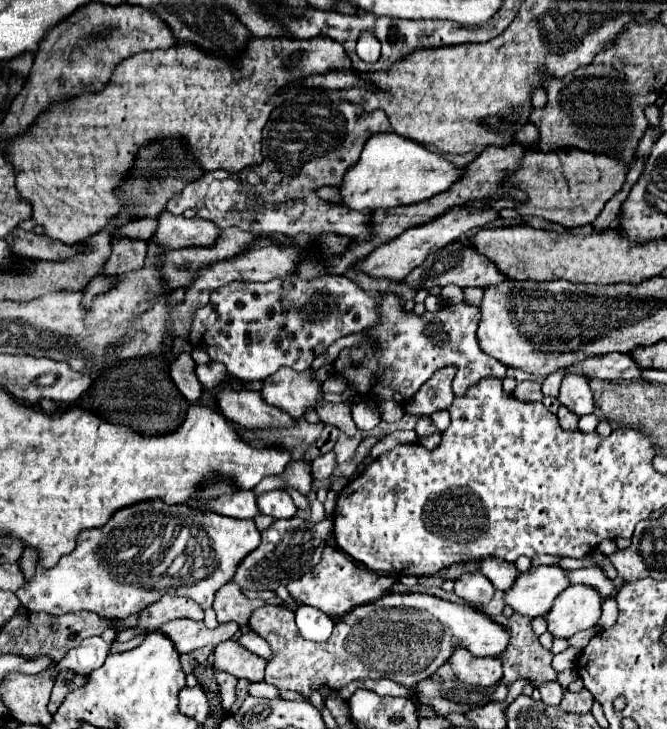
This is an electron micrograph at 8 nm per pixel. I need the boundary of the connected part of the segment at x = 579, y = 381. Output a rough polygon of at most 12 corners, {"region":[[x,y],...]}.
{"region":[[582,375],[562,379],[558,401],[576,415],[594,413],[594,393]]}

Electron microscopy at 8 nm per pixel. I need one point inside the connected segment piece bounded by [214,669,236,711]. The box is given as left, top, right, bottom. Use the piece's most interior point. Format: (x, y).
(227, 683)

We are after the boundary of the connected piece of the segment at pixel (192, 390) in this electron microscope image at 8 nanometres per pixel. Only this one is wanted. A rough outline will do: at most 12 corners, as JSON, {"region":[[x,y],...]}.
{"region":[[190,353],[172,361],[170,375],[190,403],[202,397]]}

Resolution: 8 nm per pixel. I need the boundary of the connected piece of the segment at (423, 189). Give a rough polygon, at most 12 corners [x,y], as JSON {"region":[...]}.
{"region":[[398,133],[368,139],[342,205],[390,209],[448,191],[462,175]]}

